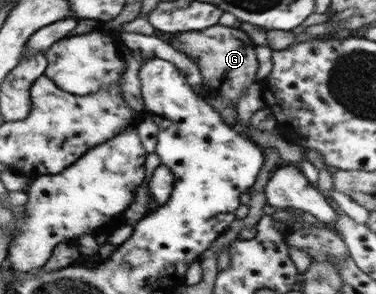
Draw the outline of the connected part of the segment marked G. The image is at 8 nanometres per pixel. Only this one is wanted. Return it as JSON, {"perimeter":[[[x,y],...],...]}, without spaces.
{"perimeter":[[[215,24],[202,31],[178,33],[177,38],[182,44],[182,53],[200,67],[203,82],[208,90],[216,90],[218,96],[232,105],[236,106],[242,92],[257,81],[259,62],[255,52],[256,46],[238,25],[228,27]]]}

